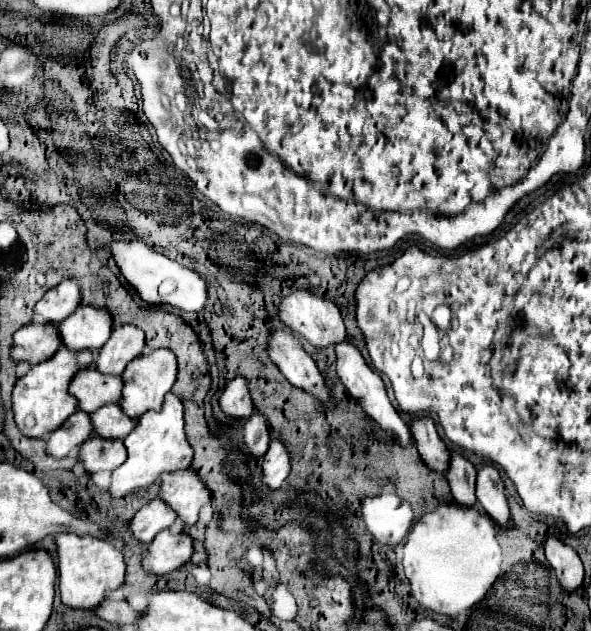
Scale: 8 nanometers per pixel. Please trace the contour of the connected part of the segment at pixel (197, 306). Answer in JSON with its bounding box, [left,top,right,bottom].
[106,240,208,312]

